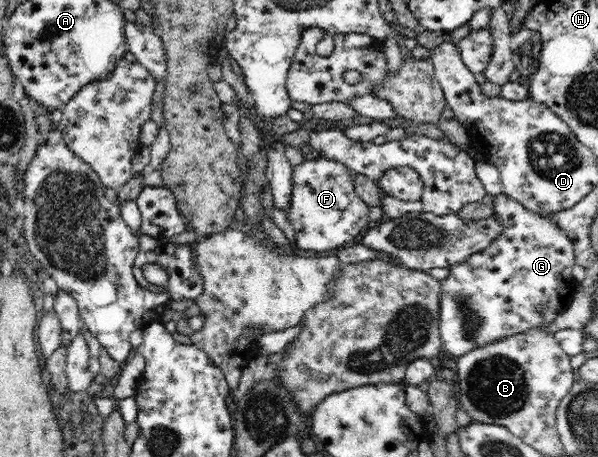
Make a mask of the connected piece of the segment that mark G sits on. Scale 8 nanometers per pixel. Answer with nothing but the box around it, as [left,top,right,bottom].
[438,193,578,357]

